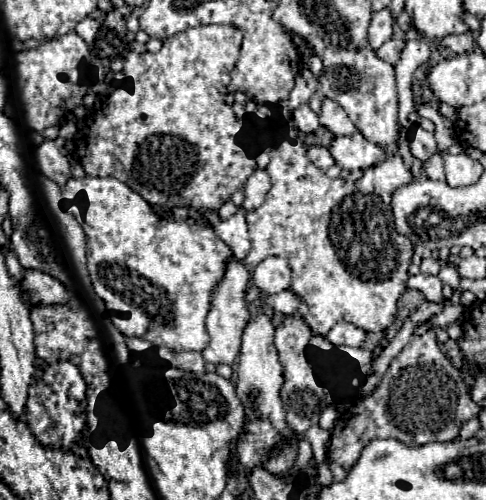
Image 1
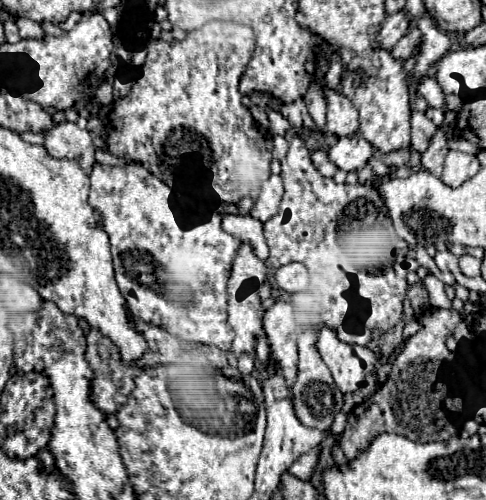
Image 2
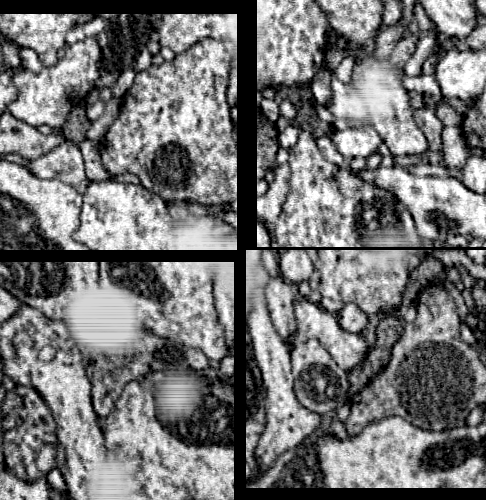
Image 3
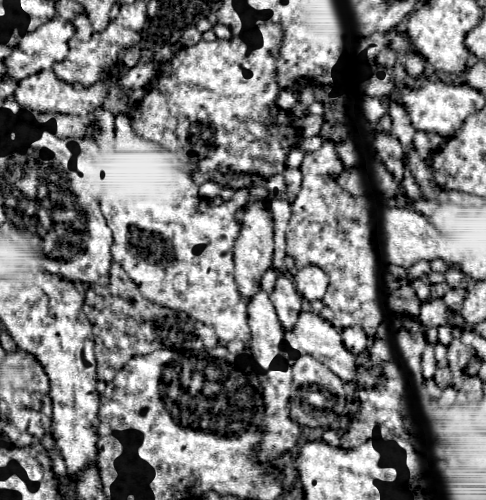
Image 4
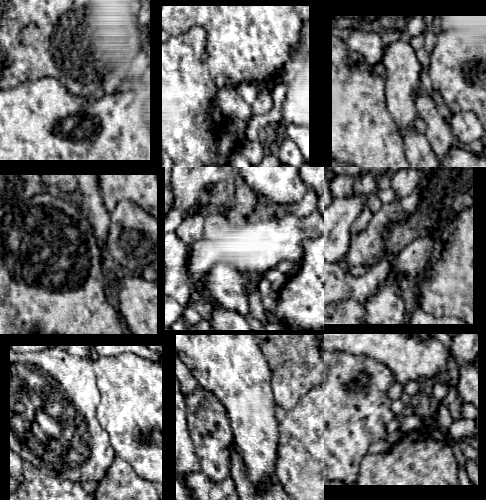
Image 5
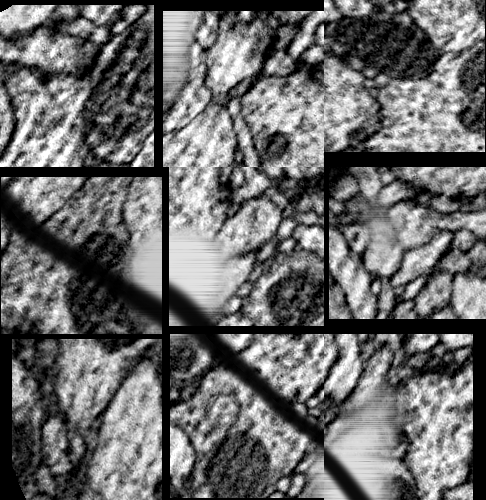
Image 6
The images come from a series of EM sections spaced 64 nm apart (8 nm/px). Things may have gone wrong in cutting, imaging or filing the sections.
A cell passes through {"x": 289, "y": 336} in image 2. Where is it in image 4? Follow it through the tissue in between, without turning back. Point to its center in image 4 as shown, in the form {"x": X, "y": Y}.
{"x": 288, "y": 302}

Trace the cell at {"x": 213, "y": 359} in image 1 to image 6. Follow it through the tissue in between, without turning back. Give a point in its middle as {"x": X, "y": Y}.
{"x": 255, "y": 222}

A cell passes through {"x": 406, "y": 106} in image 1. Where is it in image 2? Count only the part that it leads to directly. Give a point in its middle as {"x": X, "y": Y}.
{"x": 436, "y": 46}

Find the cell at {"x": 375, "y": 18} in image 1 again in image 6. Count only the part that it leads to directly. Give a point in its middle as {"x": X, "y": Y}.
{"x": 463, "y": 240}

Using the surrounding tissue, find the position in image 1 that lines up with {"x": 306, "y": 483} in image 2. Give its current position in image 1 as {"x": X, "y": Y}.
{"x": 285, "y": 485}

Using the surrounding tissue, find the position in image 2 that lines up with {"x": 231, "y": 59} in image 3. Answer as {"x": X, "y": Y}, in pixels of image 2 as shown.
{"x": 242, "y": 47}

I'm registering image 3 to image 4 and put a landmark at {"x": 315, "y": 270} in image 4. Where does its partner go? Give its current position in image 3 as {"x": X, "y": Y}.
{"x": 299, "y": 255}

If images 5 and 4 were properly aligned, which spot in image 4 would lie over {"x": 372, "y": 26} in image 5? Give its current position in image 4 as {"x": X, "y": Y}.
{"x": 228, "y": 173}

